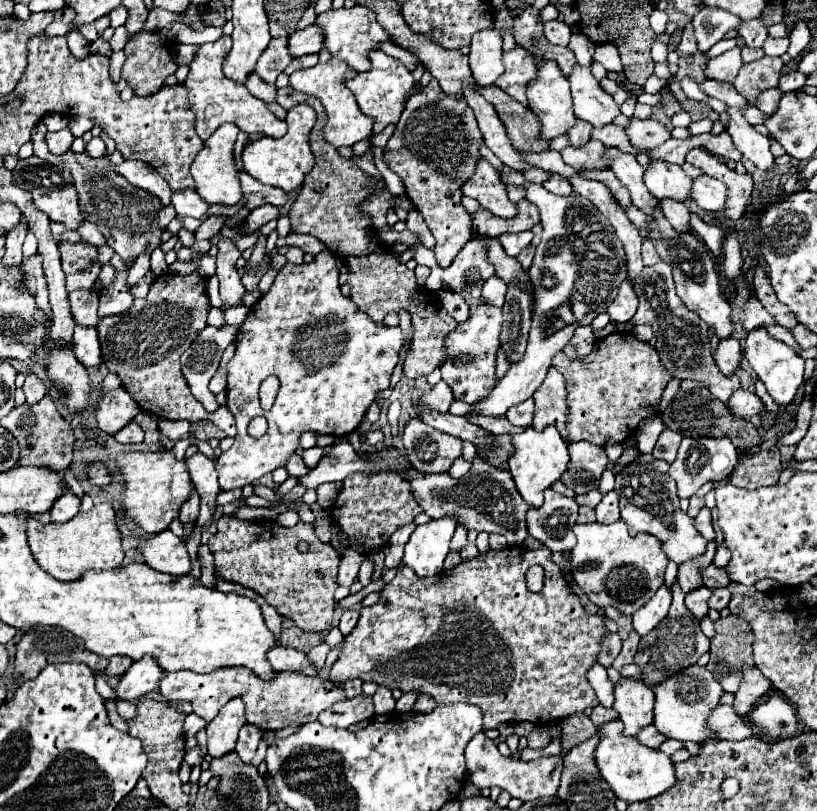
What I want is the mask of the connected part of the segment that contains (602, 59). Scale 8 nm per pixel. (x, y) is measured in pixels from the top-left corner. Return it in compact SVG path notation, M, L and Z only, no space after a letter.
M608 42L606 44L598 44L594 60L600 62L606 70L612 70L612 72L622 70L622 62L620 62L620 56L618 56L618 50L616 50L614 44L608 44Z

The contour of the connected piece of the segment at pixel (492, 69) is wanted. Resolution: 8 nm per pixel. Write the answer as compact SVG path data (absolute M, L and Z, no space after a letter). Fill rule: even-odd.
M482 30L470 42L470 70L480 86L490 86L504 72L502 66L502 36L498 30Z

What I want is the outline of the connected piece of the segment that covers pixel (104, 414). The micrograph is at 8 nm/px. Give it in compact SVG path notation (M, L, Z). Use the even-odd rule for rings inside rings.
M118 388L114 392L102 394L102 398L96 404L96 420L98 428L116 434L122 430L136 414L140 412L138 404L130 398L130 394L124 388Z

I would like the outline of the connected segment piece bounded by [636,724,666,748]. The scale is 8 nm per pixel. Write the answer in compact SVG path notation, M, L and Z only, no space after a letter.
M650 724L650 726L644 726L644 728L636 734L636 740L642 742L642 744L646 744L648 748L658 748L658 744L664 742L666 738L664 738L658 730L654 730L654 726Z

